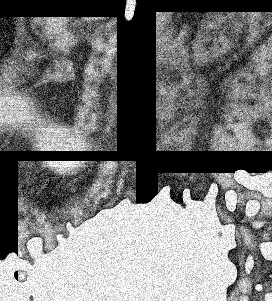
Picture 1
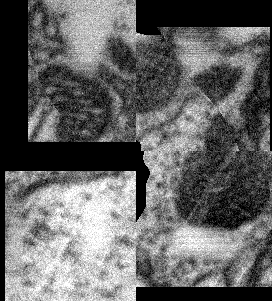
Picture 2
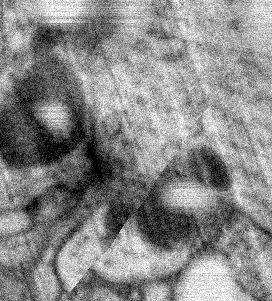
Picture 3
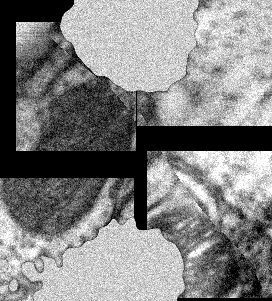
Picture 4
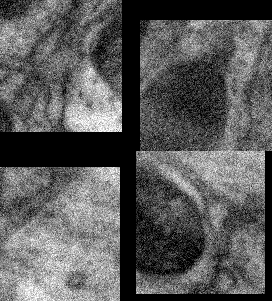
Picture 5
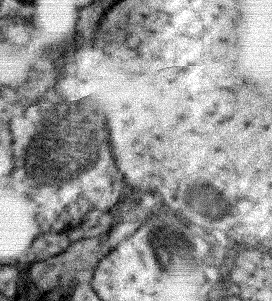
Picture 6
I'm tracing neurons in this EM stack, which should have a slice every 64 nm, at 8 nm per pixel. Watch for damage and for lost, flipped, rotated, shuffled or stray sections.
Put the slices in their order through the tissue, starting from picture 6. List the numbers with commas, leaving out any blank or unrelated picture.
6, 3, 2, 4, 5, 1

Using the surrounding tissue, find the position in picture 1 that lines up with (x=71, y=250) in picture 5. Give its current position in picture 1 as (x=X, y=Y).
(x=259, y=99)

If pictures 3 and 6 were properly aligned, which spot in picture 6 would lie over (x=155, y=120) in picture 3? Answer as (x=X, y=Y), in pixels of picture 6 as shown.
(x=181, y=132)

